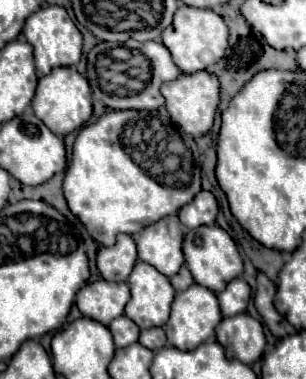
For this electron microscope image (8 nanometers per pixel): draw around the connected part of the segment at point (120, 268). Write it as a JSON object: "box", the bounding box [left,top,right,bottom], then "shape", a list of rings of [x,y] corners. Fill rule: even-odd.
{"box":[98,234,136,282],"shape":[[[120,234],[116,246],[98,250],[98,272],[108,282],[126,282],[136,264],[136,244],[130,236]]]}

